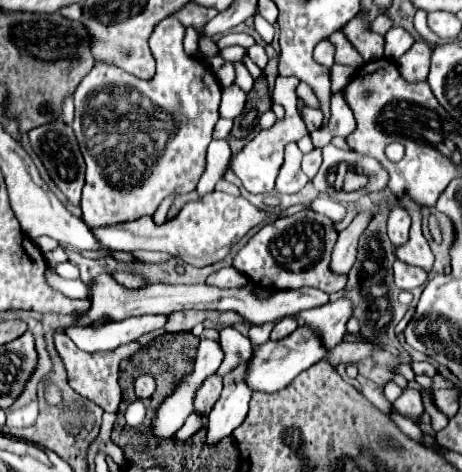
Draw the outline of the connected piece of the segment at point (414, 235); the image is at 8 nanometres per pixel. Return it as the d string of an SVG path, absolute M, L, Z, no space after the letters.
M404 197L400 201L400 205L412 215L412 229L410 229L408 243L404 243L402 247L396 249L396 257L400 261L404 261L406 265L416 265L416 267L424 269L426 273L430 273L432 265L434 265L434 255L430 251L430 245L428 245L426 237L422 235L422 227L420 227L420 205L416 205L414 201L410 201L408 197Z

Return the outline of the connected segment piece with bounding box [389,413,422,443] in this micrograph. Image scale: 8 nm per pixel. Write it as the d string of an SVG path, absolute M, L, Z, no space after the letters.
M389 413L389 415L404 434L419 443L422 442L421 429L415 423L398 413Z

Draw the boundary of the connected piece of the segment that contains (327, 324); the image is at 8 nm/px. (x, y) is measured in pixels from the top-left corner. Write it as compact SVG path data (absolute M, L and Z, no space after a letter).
M344 297L334 303L326 303L322 307L298 312L291 317L294 319L304 317L304 321L320 333L326 349L332 349L336 343L342 341L346 333L346 323L352 317L352 301Z

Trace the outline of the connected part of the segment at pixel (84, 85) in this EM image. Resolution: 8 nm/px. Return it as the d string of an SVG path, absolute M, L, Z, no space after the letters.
M168 17L154 29L148 44L156 59L156 75L150 81L140 81L130 77L114 65L94 65L92 71L80 81L74 91L76 119L72 129L80 143L88 141L92 153L82 149L86 161L86 185L82 191L82 219L92 227L114 225L122 221L134 221L144 215L156 213L158 205L174 193L190 193L196 189L198 179L206 169L206 147L212 141L212 129L218 121L220 105L220 85L202 61L188 57L182 47L186 27L174 17Z

